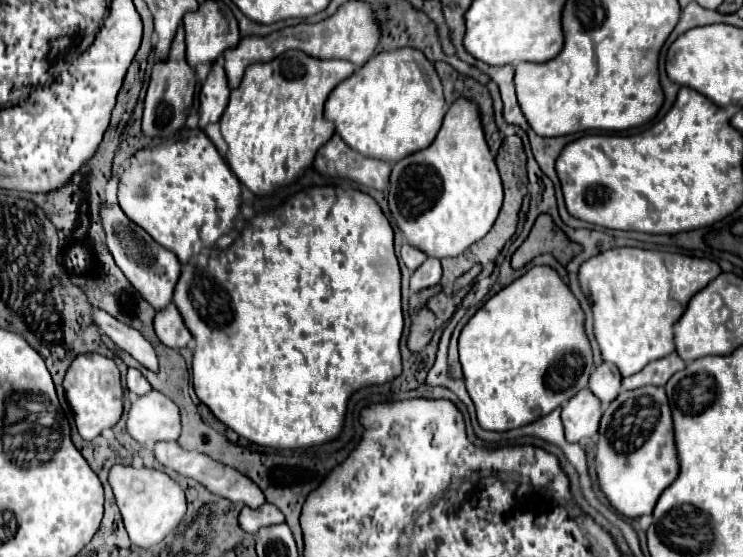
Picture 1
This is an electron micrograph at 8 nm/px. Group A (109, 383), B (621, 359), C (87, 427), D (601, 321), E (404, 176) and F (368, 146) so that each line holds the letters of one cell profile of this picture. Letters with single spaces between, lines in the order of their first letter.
A C
B D
E
F

